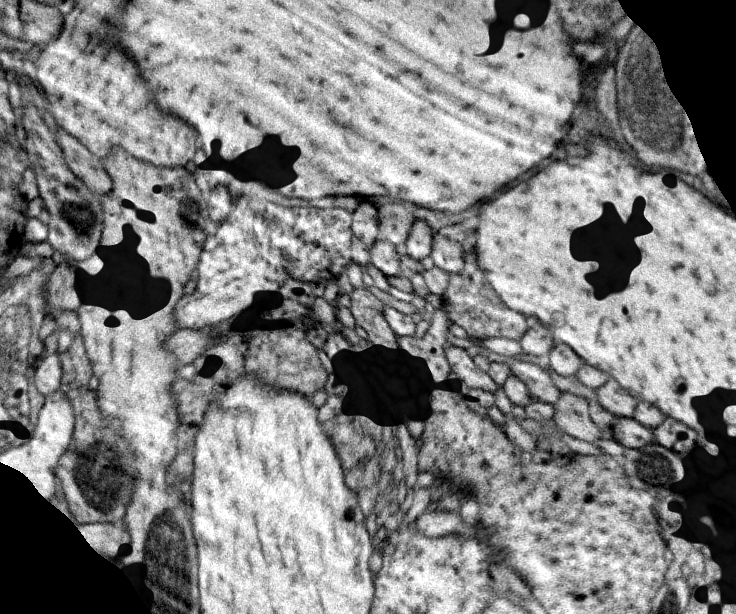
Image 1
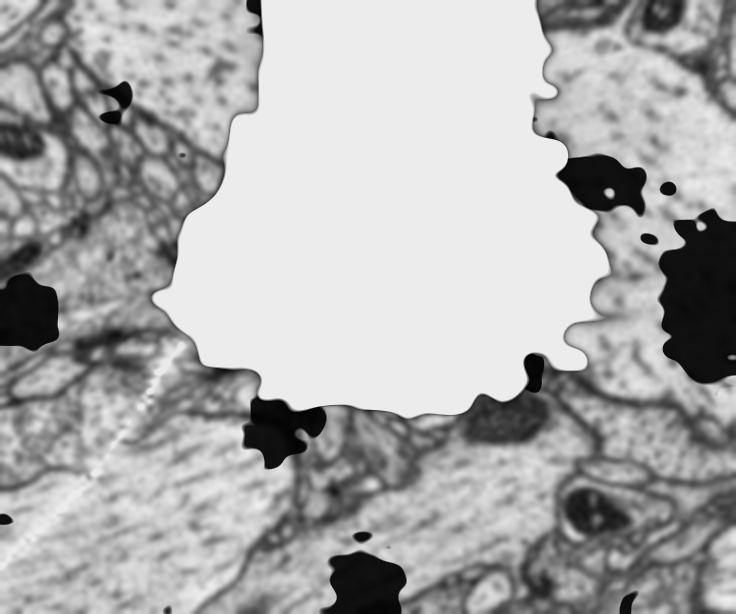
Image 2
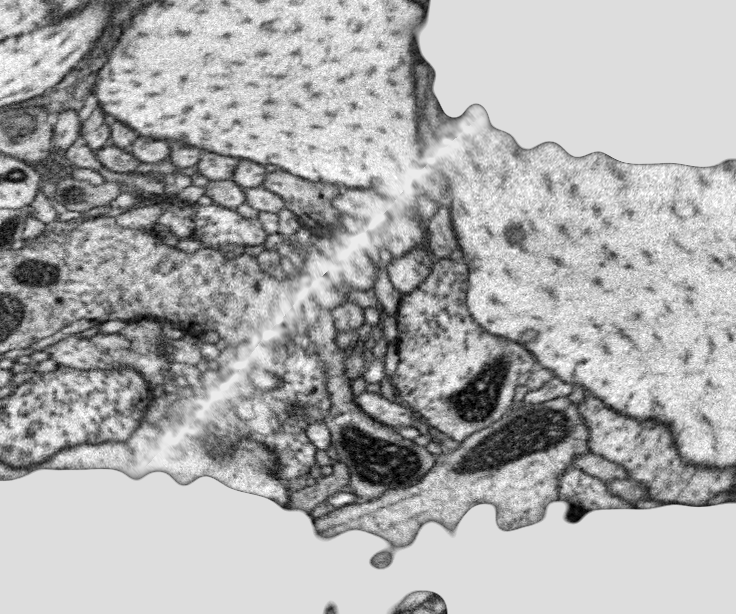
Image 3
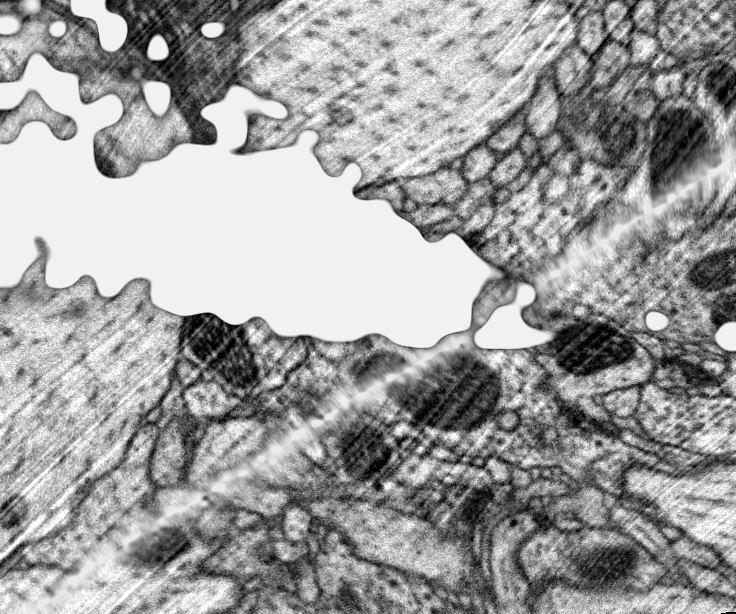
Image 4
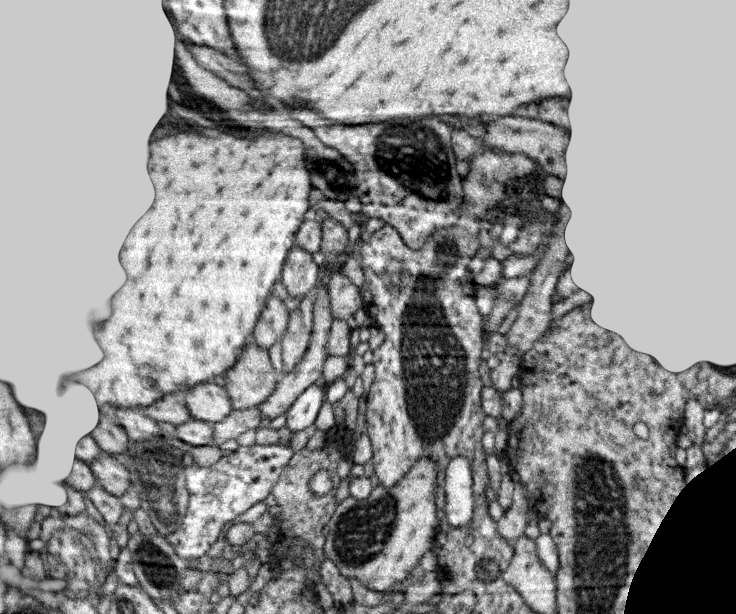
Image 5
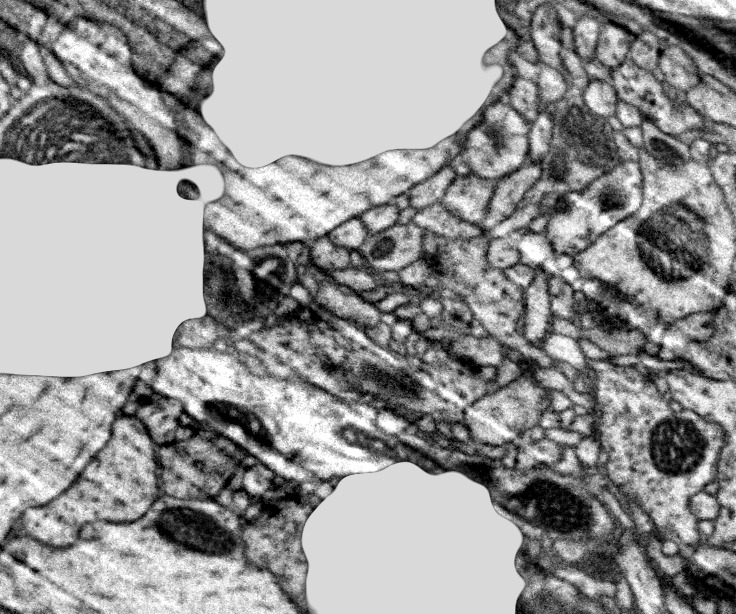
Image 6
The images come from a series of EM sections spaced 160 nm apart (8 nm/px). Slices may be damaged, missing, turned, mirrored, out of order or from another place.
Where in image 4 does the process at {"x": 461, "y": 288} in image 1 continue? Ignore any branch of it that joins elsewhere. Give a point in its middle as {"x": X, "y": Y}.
{"x": 444, "y": 187}

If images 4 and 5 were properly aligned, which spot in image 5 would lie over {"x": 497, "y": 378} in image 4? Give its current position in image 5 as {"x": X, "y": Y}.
{"x": 414, "y": 447}

